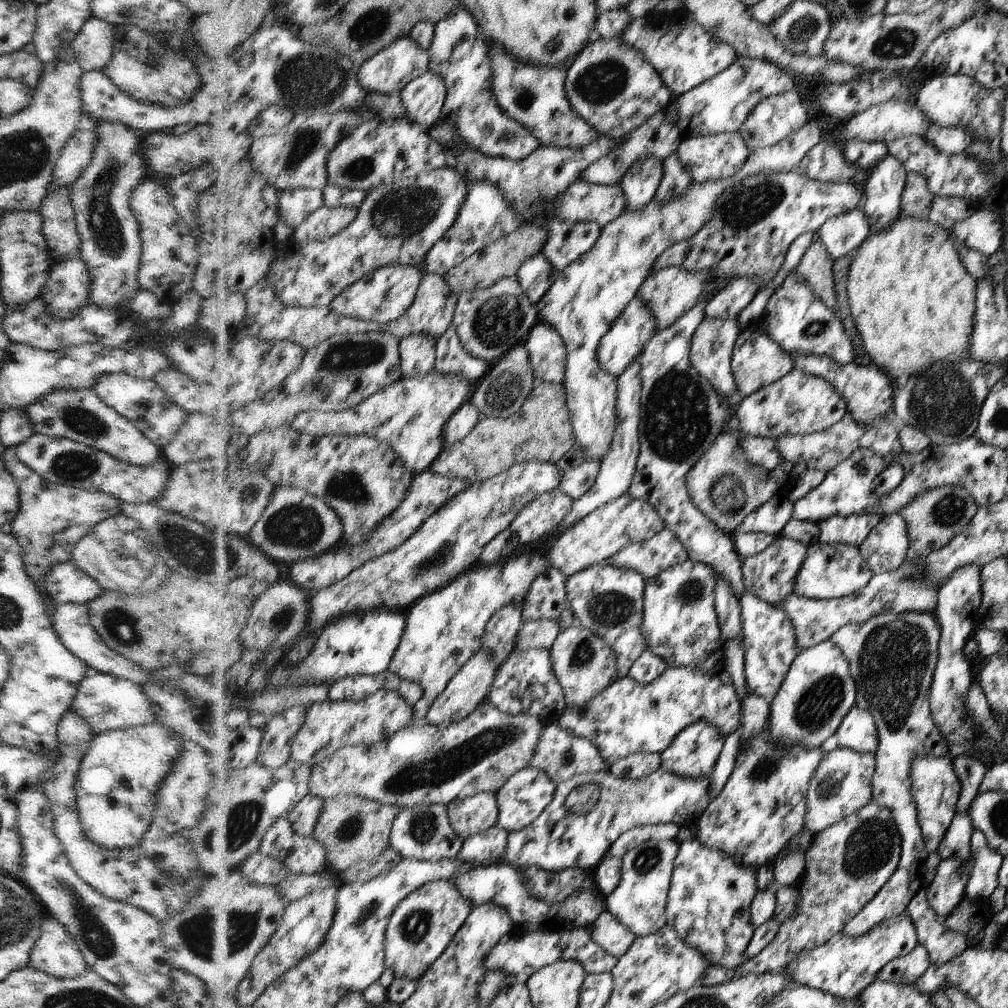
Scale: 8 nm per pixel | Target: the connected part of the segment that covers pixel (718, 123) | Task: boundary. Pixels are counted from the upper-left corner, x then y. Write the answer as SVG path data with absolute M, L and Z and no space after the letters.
M738 56L726 70L722 70L688 93L674 97L674 108L678 112L676 124L682 128L681 137L689 139L698 134L706 136L718 132L738 131L760 100L788 92L796 85L797 79L791 72L783 71L768 60Z

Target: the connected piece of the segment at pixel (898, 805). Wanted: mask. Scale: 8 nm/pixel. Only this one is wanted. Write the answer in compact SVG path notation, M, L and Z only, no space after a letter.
M930 612L888 613L863 624L847 624L829 638L840 646L851 666L858 691L858 703L874 715L879 732L879 749L874 759L874 802L889 808L902 838L902 856L895 874L850 922L842 934L860 936L880 922L900 916L915 893L928 886L926 840L919 822L918 807L912 798L912 760L916 756L949 754L946 738L931 715L931 685L939 660L942 627Z

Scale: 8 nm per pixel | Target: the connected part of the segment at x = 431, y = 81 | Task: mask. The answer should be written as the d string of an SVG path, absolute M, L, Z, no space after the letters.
M434 71L424 74L406 86L401 92L412 122L431 129L441 122L442 110L448 98L445 77Z

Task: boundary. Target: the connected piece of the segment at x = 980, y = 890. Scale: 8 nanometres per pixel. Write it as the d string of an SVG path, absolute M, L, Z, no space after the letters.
M977 829L972 832L971 850L974 852L974 863L971 865L966 897L972 901L988 899L999 885L1003 856L988 846L984 834Z

